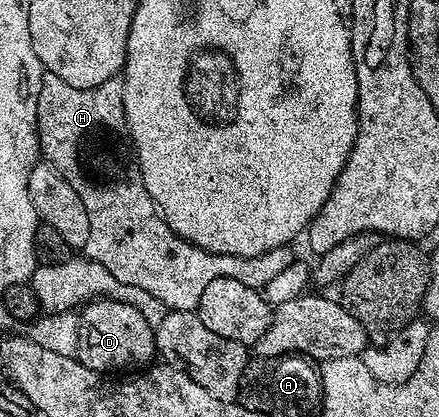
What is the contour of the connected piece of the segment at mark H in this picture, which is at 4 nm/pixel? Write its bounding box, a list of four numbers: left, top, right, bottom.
[36,72,294,312]

